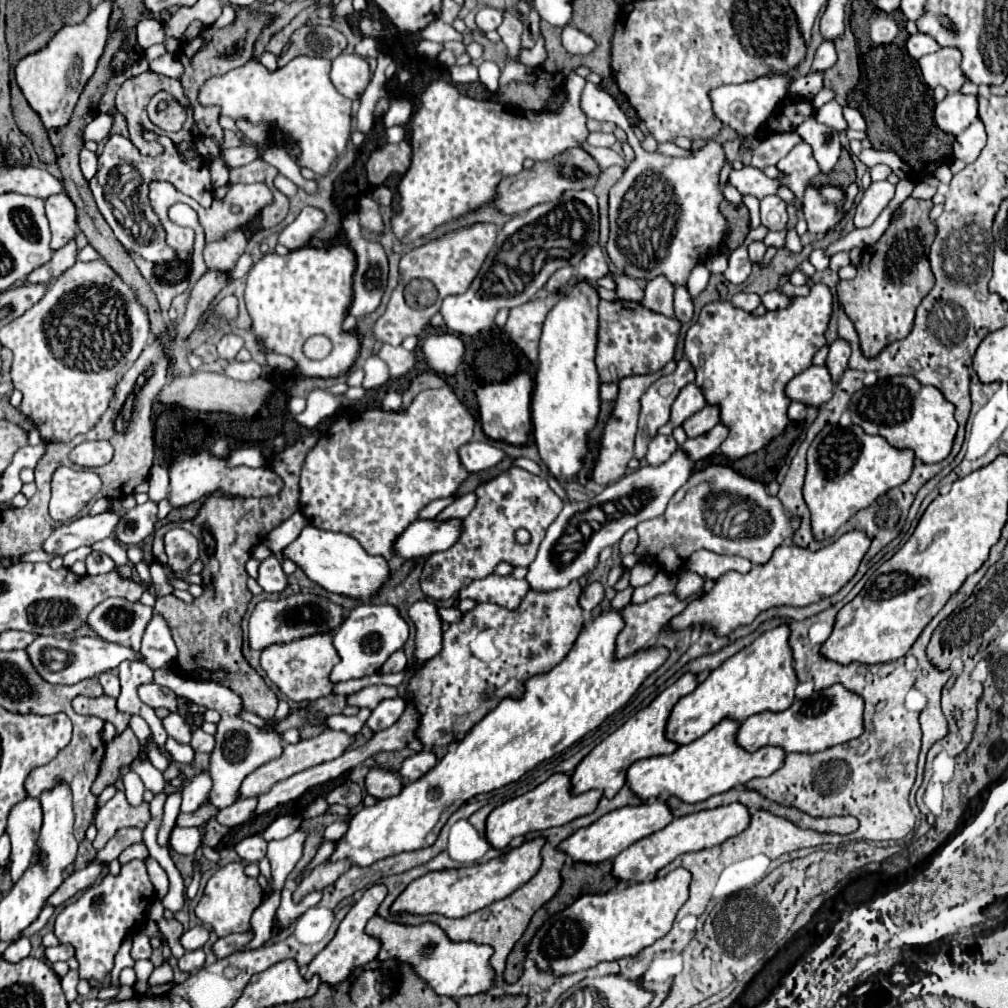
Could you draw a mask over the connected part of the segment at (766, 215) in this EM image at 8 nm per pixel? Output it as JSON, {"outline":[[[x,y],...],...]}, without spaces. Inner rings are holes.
{"outline":[[[766,196],[760,200],[760,216],[762,224],[770,230],[784,230],[788,222],[786,202],[778,196]]]}

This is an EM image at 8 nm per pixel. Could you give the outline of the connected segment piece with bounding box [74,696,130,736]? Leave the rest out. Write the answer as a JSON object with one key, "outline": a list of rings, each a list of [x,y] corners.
{"outline":[[[78,696],[78,698],[74,698],[74,710],[78,714],[90,714],[90,716],[98,716],[106,722],[112,722],[116,726],[116,736],[122,734],[130,724],[130,714],[120,712],[116,708],[116,698],[110,698],[110,696],[100,696],[100,698]]]}

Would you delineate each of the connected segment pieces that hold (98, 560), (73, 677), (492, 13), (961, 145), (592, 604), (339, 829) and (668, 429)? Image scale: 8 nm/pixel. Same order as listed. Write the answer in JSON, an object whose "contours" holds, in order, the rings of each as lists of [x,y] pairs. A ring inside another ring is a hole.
{"contours":[[[[90,552],[86,556],[86,568],[88,568],[88,574],[90,576],[98,576],[98,574],[106,574],[106,572],[112,572],[116,568],[114,560],[106,554],[100,554],[100,552]]],[[[38,636],[26,650],[38,674],[42,674],[42,678],[46,678],[50,684],[78,684],[86,678],[94,678],[118,668],[120,662],[124,660],[138,660],[138,662],[144,660],[140,652],[134,652],[128,646],[120,646],[120,644],[106,642],[102,638],[92,638],[92,636],[86,636],[86,638]]],[[[482,8],[478,14],[476,14],[476,24],[480,30],[488,32],[488,30],[496,30],[500,24],[502,24],[502,12],[496,10],[496,8]]],[[[980,120],[972,122],[964,132],[960,132],[956,136],[954,142],[954,158],[968,162],[974,162],[978,158],[978,154],[982,152],[982,148],[986,146],[986,132],[984,132],[984,124]]],[[[592,582],[588,584],[584,590],[582,590],[582,596],[580,596],[580,606],[590,612],[592,608],[596,608],[604,598],[604,586],[600,582]]],[[[340,818],[338,822],[326,826],[326,828],[324,828],[324,834],[322,834],[324,842],[334,842],[334,840],[342,838],[342,834],[346,834],[346,822],[348,822],[346,818]]],[[[692,382],[692,384],[686,384],[686,386],[682,388],[682,392],[678,394],[678,398],[674,400],[674,404],[672,404],[670,422],[664,424],[658,432],[660,432],[660,434],[672,434],[674,428],[682,426],[684,420],[688,420],[692,414],[700,412],[704,406],[706,406],[706,400],[704,400],[702,390],[700,390],[694,382]]]]}

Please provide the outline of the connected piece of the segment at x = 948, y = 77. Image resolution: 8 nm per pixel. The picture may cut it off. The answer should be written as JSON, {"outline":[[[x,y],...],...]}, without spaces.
{"outline":[[[940,48],[934,54],[928,54],[918,60],[922,78],[930,88],[944,86],[948,92],[958,92],[960,86],[966,82],[960,70],[962,54],[956,48]]]}

